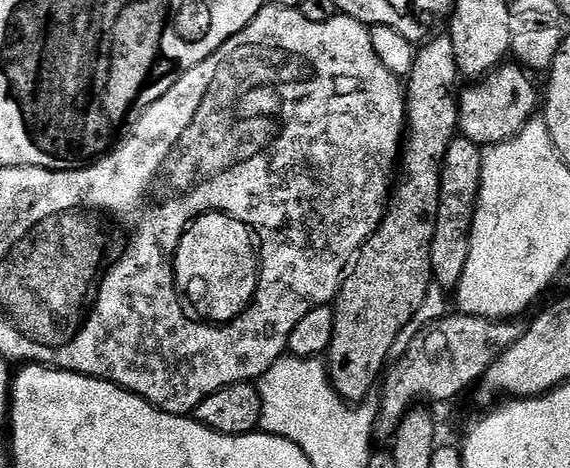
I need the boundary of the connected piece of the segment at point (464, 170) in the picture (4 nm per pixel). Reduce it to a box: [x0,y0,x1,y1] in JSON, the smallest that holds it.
[431,136,483,292]

